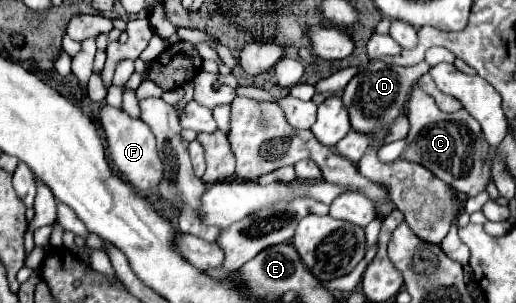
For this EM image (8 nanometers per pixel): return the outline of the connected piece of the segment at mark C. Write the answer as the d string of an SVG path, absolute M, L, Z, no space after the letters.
M414 85L408 101L408 121L410 121L408 147L402 153L402 159L422 163L438 179L446 181L454 191L466 197L478 195L486 189L490 181L488 161L490 145L482 139L482 129L478 121L466 109L460 109L456 113L442 113L436 107L434 99L420 91L418 85Z

